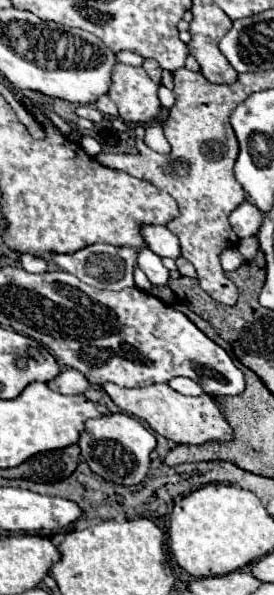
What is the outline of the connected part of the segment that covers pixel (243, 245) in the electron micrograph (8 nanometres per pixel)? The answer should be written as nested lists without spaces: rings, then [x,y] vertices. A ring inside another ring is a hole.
[[[250,236],[250,238],[244,238],[238,242],[238,250],[242,252],[242,256],[246,260],[254,260],[256,252],[258,252],[258,238],[256,236]]]

